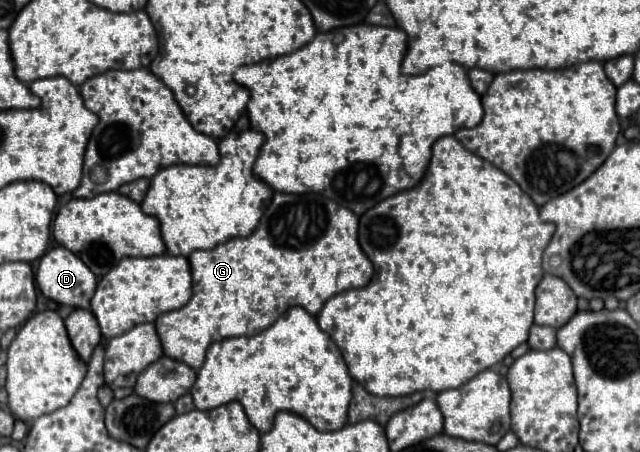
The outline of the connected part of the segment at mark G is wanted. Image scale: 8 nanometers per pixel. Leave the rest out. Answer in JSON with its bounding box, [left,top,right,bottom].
[156,192,374,370]

